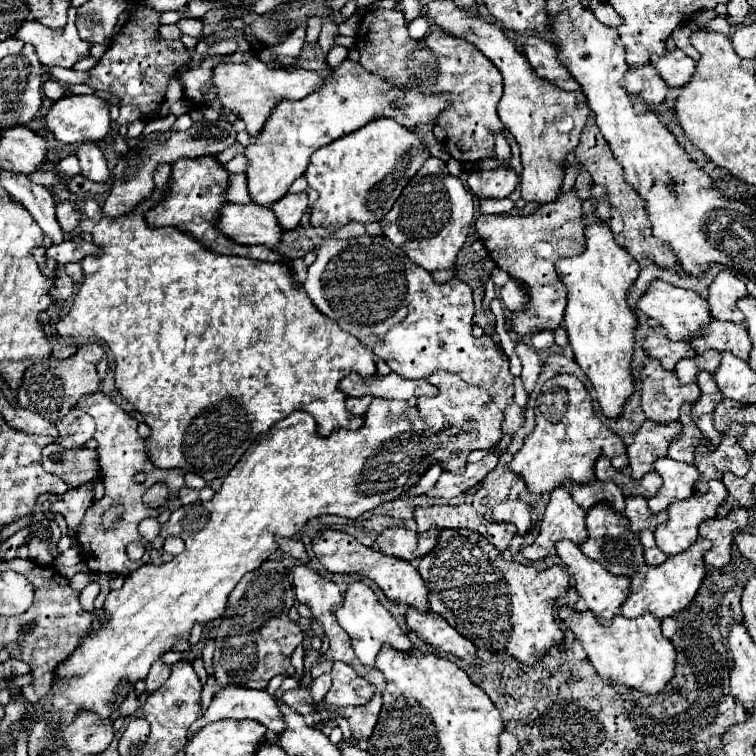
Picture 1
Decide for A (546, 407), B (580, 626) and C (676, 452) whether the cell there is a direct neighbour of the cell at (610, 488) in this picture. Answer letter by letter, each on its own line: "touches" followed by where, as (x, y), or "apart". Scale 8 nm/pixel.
A: touches (578, 484)
B: apart
C: apart

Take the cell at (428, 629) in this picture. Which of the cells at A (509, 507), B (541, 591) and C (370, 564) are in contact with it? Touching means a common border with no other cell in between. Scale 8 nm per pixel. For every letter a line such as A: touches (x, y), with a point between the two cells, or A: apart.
A: apart
B: touches (454, 628)
C: touches (417, 610)

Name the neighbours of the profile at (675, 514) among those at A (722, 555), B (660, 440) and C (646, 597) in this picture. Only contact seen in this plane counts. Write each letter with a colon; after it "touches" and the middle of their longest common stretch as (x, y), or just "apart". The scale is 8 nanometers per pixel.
A: touches (704, 521)
B: apart
C: touches (686, 549)

